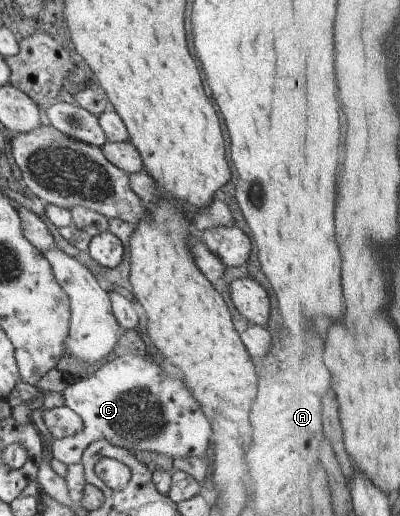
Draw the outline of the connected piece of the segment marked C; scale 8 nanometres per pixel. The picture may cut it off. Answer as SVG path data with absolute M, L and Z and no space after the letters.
M130 352L120 354L118 357L109 357L89 377L84 377L73 384L68 383L63 394L66 405L75 410L83 422L82 430L78 434L53 440L53 458L65 465L80 463L85 448L100 439L106 439L117 447L126 448L131 453L157 452L172 459L186 456L206 457L212 436L210 420L204 416L200 404L184 386L179 374L167 366L159 366L150 357Z

